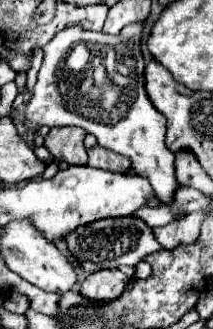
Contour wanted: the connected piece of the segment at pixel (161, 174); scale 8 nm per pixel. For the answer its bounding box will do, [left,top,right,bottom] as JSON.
[24,21,176,205]

